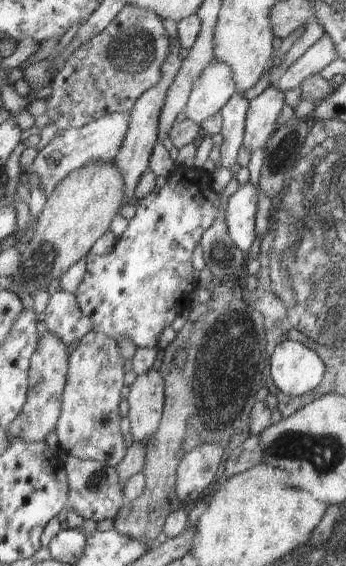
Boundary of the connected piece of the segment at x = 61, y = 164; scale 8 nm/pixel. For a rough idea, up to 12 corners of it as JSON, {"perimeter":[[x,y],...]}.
{"perimeter":[[129,114],[102,115],[58,130],[22,169],[41,178],[48,197],[70,172],[113,162]]}

